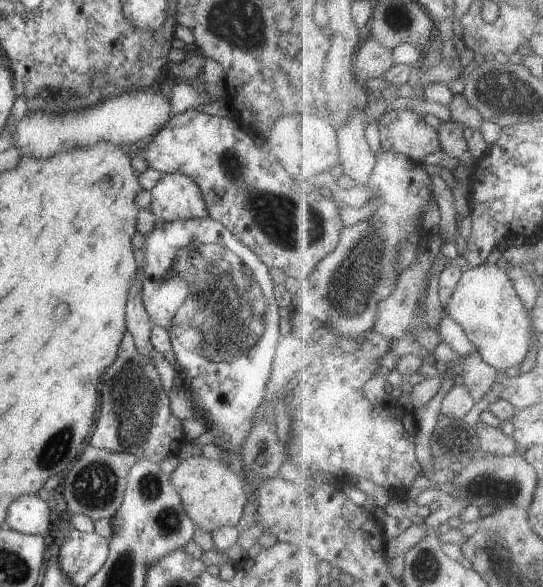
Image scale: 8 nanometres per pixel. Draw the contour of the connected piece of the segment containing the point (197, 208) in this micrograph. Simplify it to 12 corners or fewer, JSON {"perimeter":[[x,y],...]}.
{"perimeter":[[165,174],[151,189],[159,222],[206,219],[199,187]]}

